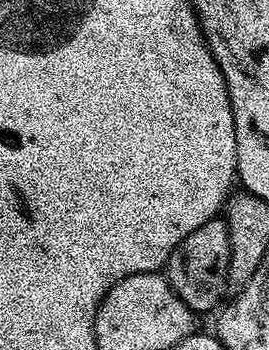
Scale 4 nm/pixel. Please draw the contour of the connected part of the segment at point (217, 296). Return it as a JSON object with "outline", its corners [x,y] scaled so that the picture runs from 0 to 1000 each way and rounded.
{"outline":[[[803,614],[773,637],[758,637],[758,649],[729,649],[729,660],[714,660],[699,683],[665,694],[617,743],[610,789],[639,831],[654,831],[669,854],[684,854],[684,866],[721,897],[792,897],[829,869],[825,846],[855,803],[855,654],[836,629]]]}

